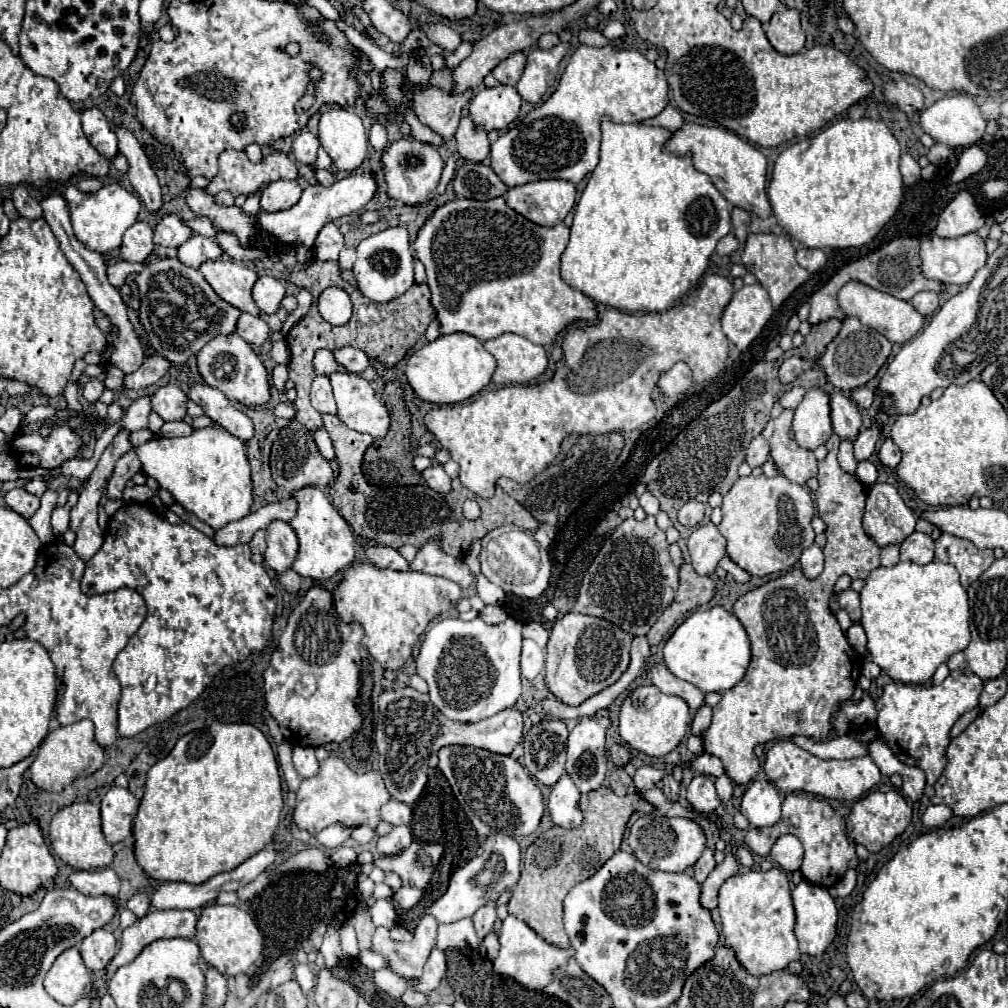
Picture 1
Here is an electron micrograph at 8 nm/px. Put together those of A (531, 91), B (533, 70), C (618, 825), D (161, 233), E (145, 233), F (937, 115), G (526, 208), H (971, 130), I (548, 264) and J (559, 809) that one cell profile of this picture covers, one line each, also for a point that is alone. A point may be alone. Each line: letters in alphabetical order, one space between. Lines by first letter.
A B
C
D
E
F H
G
I
J

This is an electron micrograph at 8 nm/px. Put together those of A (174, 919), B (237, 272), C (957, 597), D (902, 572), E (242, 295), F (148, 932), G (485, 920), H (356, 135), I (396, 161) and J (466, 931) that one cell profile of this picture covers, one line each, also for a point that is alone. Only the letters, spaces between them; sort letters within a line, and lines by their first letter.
A F
B E
C D
G
H
I
J

